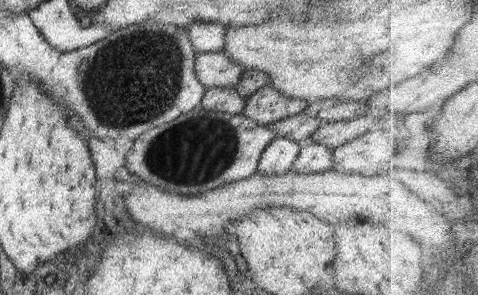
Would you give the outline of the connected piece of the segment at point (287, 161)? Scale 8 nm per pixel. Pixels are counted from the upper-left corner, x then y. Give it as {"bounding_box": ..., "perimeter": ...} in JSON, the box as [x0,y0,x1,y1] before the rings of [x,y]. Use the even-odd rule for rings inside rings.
{"bounding_box":[257,137,300,176],"perimeter":[[[277,137],[273,139],[261,155],[257,174],[279,176],[292,171],[300,153],[300,146],[295,141]]]}

